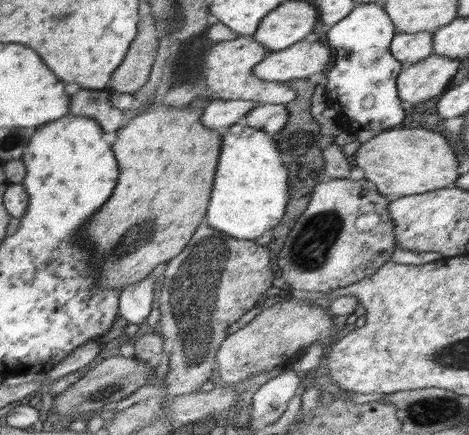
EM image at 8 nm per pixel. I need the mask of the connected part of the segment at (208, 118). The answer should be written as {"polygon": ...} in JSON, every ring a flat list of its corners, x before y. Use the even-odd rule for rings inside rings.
{"polygon":[[214,100,203,109,201,124,208,129,224,130,244,119,251,109,259,106,261,104,248,100]]}

